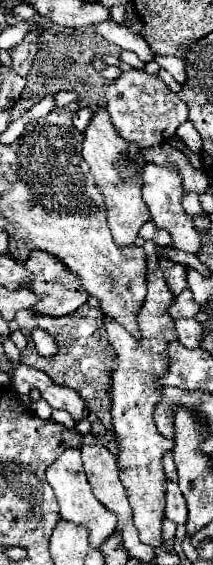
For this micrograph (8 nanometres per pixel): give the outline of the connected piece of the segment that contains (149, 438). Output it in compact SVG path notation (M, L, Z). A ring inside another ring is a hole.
M147 240L143 246L147 256L147 297L143 307L137 313L137 321L141 327L141 337L133 337L111 317L103 317L107 337L117 353L117 367L111 375L111 397L113 397L113 429L119 441L119 471L121 481L127 489L131 509L135 513L133 523L139 531L139 539L153 547L163 547L161 539L161 519L165 511L165 471L161 465L161 457L171 449L171 441L165 439L153 421L153 409L159 403L159 385L155 385L159 373L167 367L167 341L175 341L175 333L171 333L171 317L167 315L167 307L173 301L173 293L167 289L163 281L159 259L156 256L156 245Z

